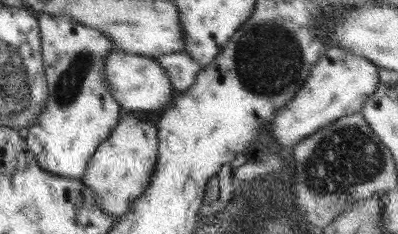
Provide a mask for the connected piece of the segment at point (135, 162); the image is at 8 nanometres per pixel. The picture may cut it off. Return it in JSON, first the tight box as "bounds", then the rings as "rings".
{"bounds":[81,113,158,217],"rings":[[[129,113],[126,117],[122,117],[118,121],[118,125],[112,130],[108,139],[104,140],[96,148],[94,154],[88,162],[88,167],[82,175],[81,180],[92,189],[98,198],[98,206],[117,217],[121,217],[131,211],[132,203],[136,201],[148,189],[152,175],[157,163],[158,157],[158,131],[157,124],[146,119],[139,119],[133,113]]]}

